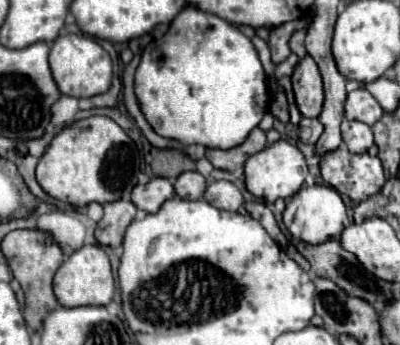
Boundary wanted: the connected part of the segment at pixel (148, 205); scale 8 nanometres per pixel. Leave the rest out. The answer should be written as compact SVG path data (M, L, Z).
M163 177L151 179L147 185L135 185L131 191L131 201L143 213L157 213L163 201L173 197L173 183Z

